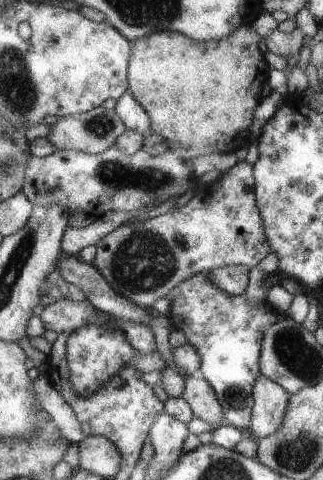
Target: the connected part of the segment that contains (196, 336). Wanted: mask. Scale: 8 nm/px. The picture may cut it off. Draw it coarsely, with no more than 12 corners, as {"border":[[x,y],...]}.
{"border":[[199,272],[166,295],[229,425],[248,433],[286,316]]}

